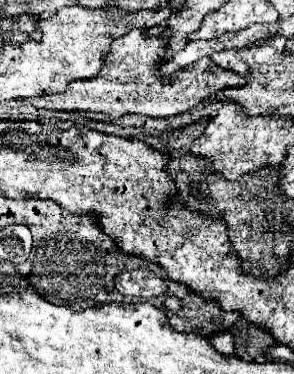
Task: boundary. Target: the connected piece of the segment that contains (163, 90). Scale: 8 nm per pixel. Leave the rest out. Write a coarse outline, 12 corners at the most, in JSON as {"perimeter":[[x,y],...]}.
{"perimeter":[[165,37],[115,39],[97,77],[37,109],[173,117],[245,79],[199,59],[165,83]]}

